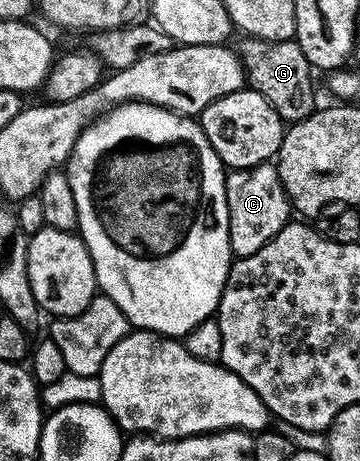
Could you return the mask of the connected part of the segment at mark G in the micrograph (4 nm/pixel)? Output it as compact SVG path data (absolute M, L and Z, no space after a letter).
M241 39L238 55L244 64L244 75L247 83L258 94L262 94L274 106L281 120L295 122L304 120L317 111L316 88L312 85L314 69L308 63L306 54L291 40L257 40Z

